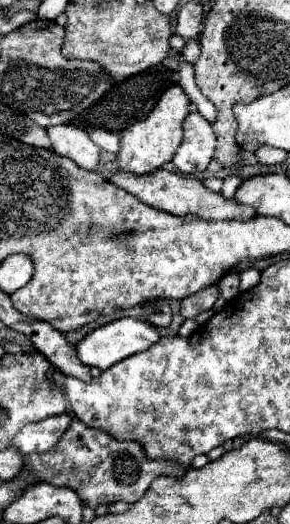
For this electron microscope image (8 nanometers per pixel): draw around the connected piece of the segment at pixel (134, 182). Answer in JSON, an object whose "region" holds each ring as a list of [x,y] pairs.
{"region":[[[155,169],[155,171],[145,173],[145,175],[133,175],[133,173],[117,171],[115,175],[111,175],[111,183],[129,191],[139,201],[143,201],[151,207],[157,207],[161,211],[181,215],[181,217],[183,215],[195,215],[195,217],[205,219],[205,221],[223,221],[223,219],[241,221],[241,219],[253,219],[257,215],[253,211],[253,207],[243,207],[233,199],[221,199],[219,193],[205,189],[205,185],[199,179],[187,177],[187,175],[181,175],[181,173],[171,173],[171,171],[165,171],[165,169]]]}

